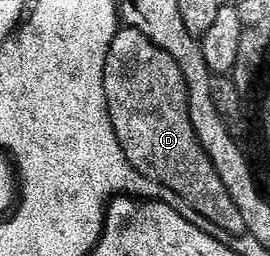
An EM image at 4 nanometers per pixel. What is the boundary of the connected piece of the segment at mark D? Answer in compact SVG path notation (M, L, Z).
M119 27L116 38L112 38L112 46L108 50L108 58L104 66L104 94L108 98L108 114L114 127L114 138L117 147L126 155L128 162L135 171L144 174L152 182L172 190L196 214L204 214L208 222L220 226L220 230L228 230L228 234L237 236L247 235L244 226L244 217L240 210L236 210L236 202L224 190L224 182L220 182L220 174L212 166L208 154L200 146L196 138L196 130L192 130L190 121L190 103L188 102L188 90L186 89L186 79L176 66L176 62L160 46L156 46L140 30Z

